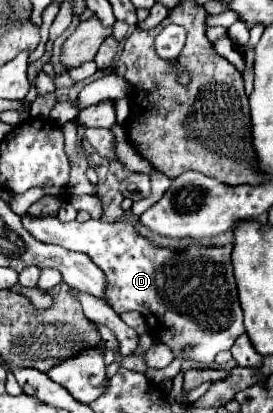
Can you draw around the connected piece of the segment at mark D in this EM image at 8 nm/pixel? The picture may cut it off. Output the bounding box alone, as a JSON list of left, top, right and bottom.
[20,214,246,364]

